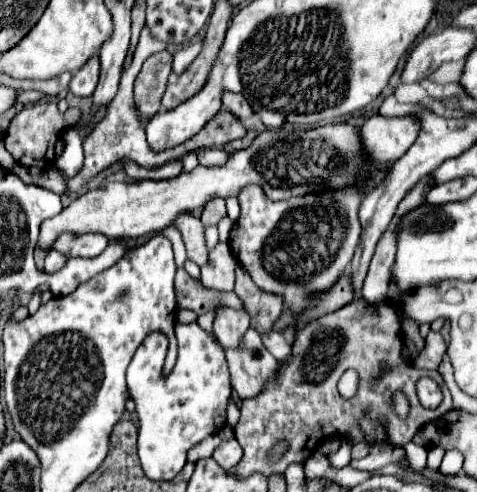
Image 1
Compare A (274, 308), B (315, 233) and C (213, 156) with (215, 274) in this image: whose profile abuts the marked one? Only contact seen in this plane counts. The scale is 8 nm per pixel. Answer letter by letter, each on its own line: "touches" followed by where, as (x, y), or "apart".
A: touches (234, 277)
B: touches (232, 253)
C: apart

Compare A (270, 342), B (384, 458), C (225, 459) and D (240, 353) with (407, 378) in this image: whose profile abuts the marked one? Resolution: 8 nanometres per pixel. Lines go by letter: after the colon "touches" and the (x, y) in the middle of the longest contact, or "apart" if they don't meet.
A: touches (289, 354)
B: touches (391, 444)
C: touches (242, 452)
D: touches (264, 384)

